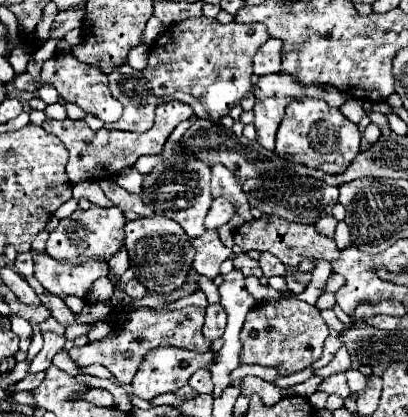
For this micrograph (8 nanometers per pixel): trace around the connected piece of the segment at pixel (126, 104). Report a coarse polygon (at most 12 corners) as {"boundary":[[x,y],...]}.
{"boundary":[[115,71],[109,89],[123,115],[107,129],[145,133],[157,97],[141,71]]}

